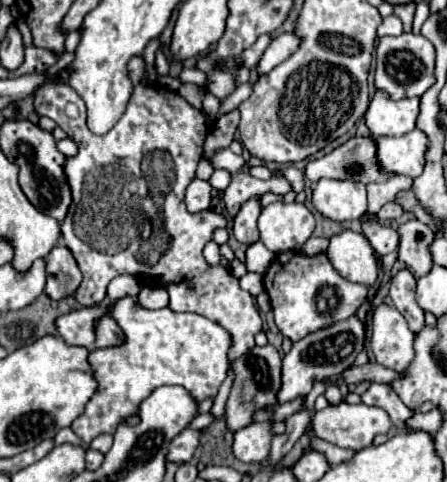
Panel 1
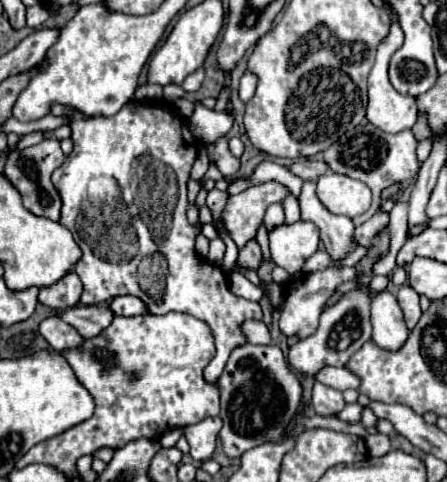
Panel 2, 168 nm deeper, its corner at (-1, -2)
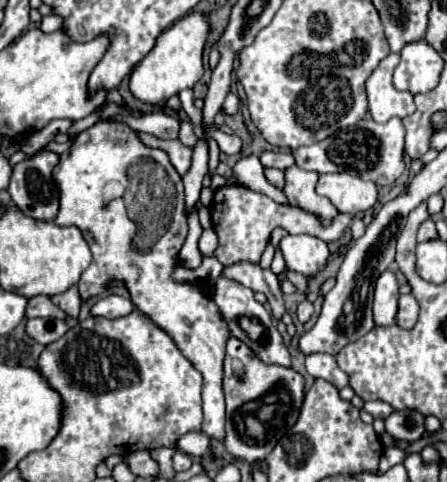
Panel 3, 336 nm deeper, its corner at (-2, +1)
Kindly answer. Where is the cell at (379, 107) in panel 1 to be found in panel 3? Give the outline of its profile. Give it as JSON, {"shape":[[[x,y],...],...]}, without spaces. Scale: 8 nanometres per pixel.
{"shape":[[[389,53],[379,67],[367,79],[367,99],[369,113],[377,123],[385,123],[391,117],[407,117],[415,113],[415,103],[411,93],[401,93],[393,87],[393,69],[399,63],[399,55]]]}

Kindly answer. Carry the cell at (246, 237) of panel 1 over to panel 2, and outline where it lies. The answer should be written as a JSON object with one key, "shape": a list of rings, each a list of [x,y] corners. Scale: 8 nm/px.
{"shape":[[[248,242],[240,254],[238,254],[238,260],[236,260],[236,266],[238,268],[248,268],[248,270],[258,270],[262,264],[262,252],[260,252],[260,246],[258,242]]]}

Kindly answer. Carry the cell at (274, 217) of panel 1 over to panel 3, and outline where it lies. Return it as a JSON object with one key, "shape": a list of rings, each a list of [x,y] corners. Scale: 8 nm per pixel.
{"shape":[[[285,235],[279,251],[285,257],[285,265],[303,275],[317,273],[329,257],[327,243],[315,235]]]}

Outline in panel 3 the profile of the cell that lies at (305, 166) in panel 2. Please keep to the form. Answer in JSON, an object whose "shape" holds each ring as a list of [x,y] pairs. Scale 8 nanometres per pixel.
{"shape":[[[267,151],[259,159],[261,159],[263,167],[287,169],[287,167],[293,167],[295,165],[295,157],[291,153],[285,153],[285,151]]]}

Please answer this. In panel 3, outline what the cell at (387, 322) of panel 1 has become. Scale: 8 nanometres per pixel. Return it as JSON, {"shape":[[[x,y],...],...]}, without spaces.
{"shape":[[[385,271],[375,285],[375,301],[373,301],[373,319],[379,327],[395,325],[397,321],[397,299],[399,285],[393,271]]]}

